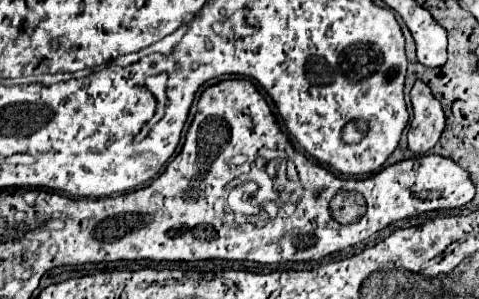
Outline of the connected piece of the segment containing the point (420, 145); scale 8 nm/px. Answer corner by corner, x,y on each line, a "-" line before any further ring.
420,80
414,84
410,98
414,106
414,118
408,130
408,148
414,154
426,154
438,142
444,130
444,110
432,96
430,88

